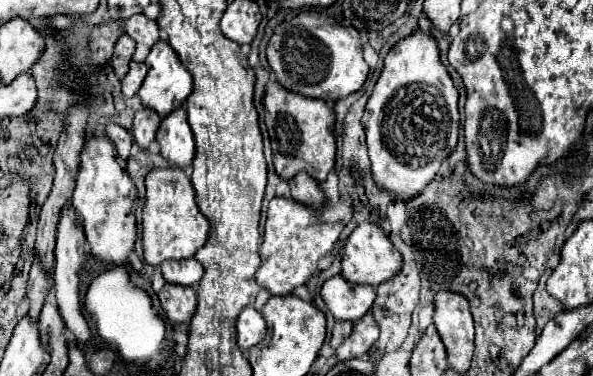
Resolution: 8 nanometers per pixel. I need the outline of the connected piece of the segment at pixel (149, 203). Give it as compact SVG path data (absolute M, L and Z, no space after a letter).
M153 169L147 179L147 197L141 219L143 233L143 257L147 265L161 265L163 261L179 261L195 255L209 237L209 221L199 211L195 201L195 189L183 169Z

